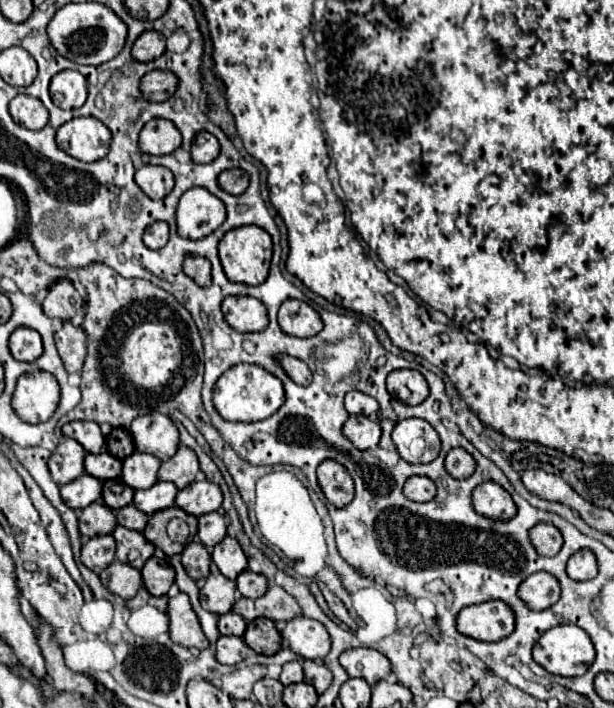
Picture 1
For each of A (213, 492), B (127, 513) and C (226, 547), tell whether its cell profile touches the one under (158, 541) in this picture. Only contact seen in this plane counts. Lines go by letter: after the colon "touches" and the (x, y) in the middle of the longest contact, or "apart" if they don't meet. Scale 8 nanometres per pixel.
A: touches (185, 511)
B: touches (145, 524)
C: apart

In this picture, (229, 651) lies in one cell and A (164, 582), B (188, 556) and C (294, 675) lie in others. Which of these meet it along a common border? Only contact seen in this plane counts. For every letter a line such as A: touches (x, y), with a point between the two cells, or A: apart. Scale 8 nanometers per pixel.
A: apart
B: apart
C: apart

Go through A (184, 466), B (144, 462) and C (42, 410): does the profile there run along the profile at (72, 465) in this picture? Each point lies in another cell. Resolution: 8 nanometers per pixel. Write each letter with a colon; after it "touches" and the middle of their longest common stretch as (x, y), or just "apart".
A: apart
B: apart
C: apart

